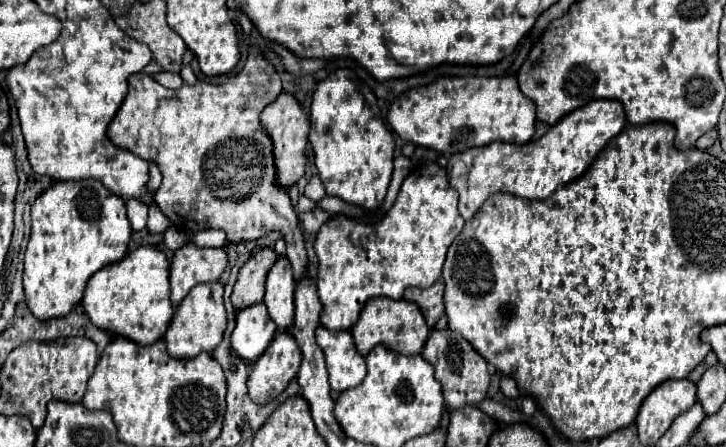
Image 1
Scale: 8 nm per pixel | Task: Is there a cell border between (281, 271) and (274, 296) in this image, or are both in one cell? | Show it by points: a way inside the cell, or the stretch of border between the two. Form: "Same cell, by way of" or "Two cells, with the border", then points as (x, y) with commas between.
Same cell, by way of (273, 284)

